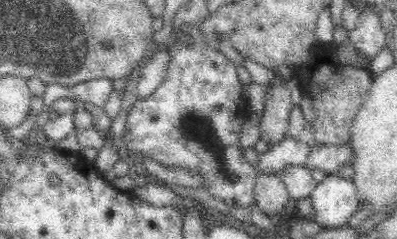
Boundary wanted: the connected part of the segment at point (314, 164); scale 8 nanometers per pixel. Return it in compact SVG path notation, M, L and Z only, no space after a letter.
M322 145L312 148L308 159L303 165L308 171L320 170L326 174L337 172L341 167L348 166L351 162L350 147L337 148L336 146Z

